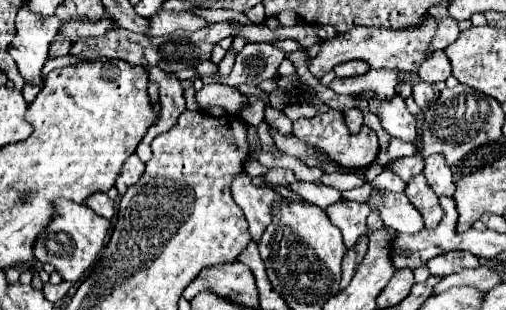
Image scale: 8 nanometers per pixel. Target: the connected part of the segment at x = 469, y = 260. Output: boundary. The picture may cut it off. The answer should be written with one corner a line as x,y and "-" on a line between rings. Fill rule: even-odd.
450,251
434,259
428,259
426,263
426,267
430,269
430,275
436,275
436,277
446,277
450,273
458,273
462,269
478,267
478,265
480,265
478,259
468,251

